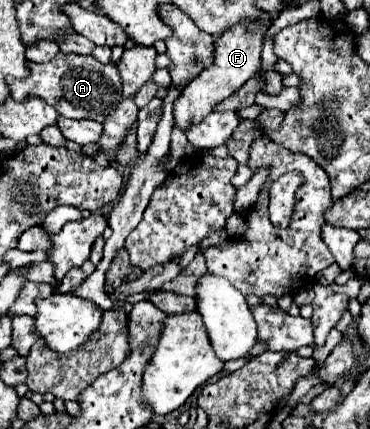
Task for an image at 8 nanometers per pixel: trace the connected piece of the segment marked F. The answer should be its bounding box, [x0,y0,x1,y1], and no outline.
[175,25,263,133]

